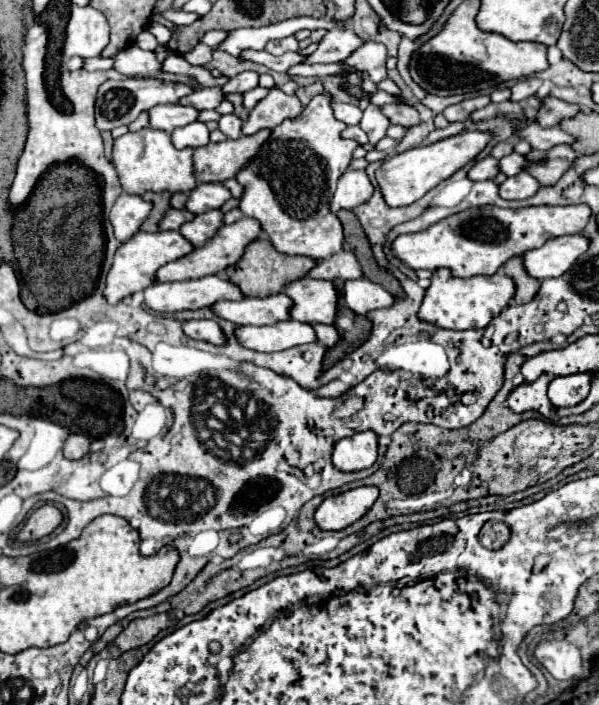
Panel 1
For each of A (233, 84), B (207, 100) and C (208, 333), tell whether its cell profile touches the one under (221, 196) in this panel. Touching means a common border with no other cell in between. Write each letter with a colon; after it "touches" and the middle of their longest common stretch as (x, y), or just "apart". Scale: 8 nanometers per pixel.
A: apart
B: apart
C: apart

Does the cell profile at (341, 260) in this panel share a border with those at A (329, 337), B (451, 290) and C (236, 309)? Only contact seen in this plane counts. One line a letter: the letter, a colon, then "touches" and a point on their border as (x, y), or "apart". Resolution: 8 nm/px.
A: apart
B: apart
C: apart

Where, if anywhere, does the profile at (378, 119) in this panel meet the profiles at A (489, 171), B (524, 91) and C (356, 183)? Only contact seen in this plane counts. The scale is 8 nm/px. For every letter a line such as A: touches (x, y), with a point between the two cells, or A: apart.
A: apart
B: apart
C: apart

